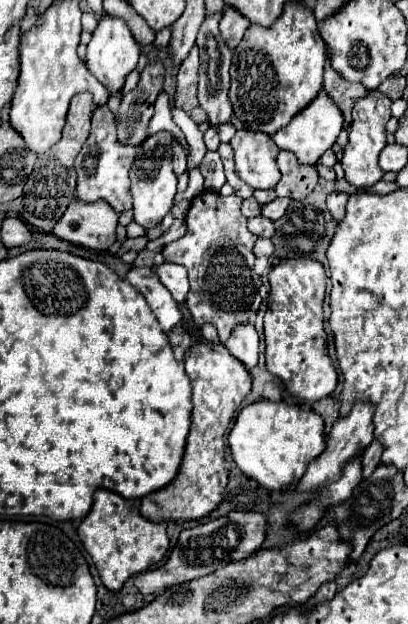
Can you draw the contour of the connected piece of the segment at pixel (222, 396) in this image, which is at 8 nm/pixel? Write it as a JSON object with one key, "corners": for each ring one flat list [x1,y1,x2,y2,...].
{"corners":[[199,341,191,345,185,355,185,371,193,383,191,431,187,435,185,453,177,477,163,489,153,491,141,499,141,513,151,521,201,519,221,503,229,475,223,465,229,423,245,395,251,391,249,371,241,361,227,353,227,347,223,343]]}

